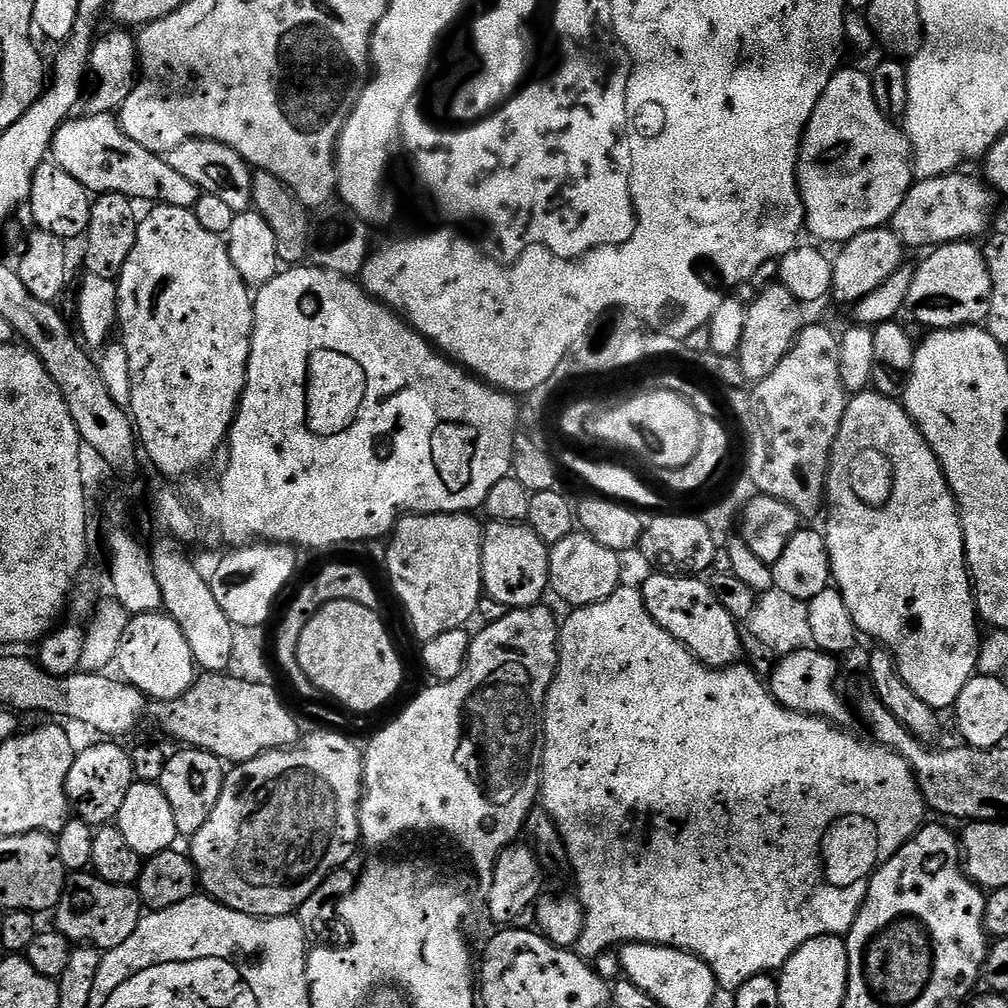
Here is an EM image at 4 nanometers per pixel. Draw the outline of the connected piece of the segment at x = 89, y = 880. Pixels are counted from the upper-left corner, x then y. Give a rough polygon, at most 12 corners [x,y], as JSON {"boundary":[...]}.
{"boundary":[[91,871],[64,881],[55,931],[77,945],[122,946],[144,903]]}

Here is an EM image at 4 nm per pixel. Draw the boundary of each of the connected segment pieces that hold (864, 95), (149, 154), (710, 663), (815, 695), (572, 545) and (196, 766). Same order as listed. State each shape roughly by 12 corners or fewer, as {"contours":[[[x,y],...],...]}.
{"contours":[[[837,71],[804,128],[807,231],[843,246],[910,187],[908,138],[865,72]],[[64,121],[53,163],[93,195],[193,209],[200,188],[120,128]],[[652,575],[644,605],[707,668],[742,652],[741,629],[700,578]],[[815,646],[777,659],[770,691],[783,708],[850,720],[837,657]],[[583,531],[551,545],[548,582],[568,606],[621,587],[621,553]],[[201,748],[172,752],[159,785],[181,837],[214,814],[225,761]]]}

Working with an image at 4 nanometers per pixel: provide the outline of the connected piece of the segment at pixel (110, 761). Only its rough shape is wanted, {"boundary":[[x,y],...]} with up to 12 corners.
{"boundary":[[123,743],[80,748],[66,774],[69,809],[111,824],[136,780]]}

